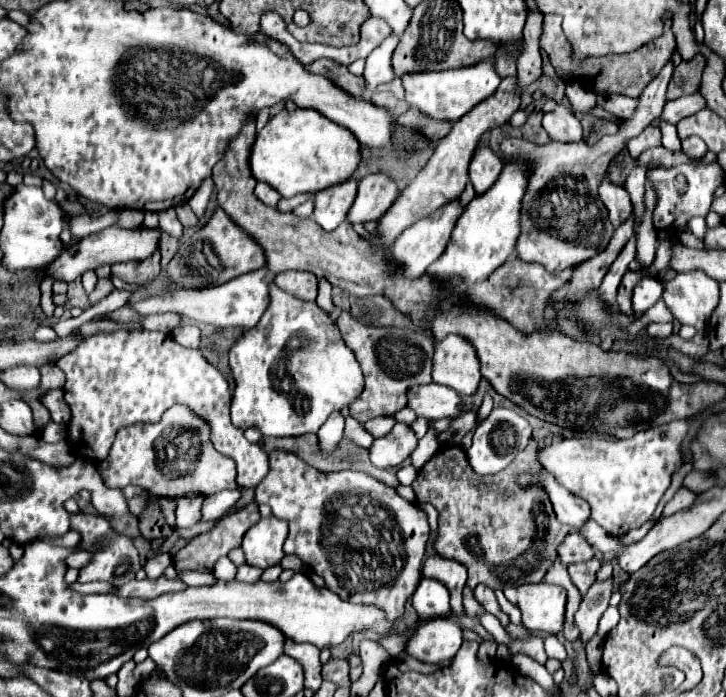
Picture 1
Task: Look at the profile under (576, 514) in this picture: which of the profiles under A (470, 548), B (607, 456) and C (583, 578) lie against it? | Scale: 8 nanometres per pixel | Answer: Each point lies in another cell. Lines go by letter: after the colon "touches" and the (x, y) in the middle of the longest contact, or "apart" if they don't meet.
A: touches (552, 506)
B: touches (570, 491)
C: apart

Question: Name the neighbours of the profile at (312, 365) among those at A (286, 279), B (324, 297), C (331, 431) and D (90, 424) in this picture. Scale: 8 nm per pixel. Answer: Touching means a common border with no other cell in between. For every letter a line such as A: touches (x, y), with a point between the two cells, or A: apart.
A: touches (290, 294)
B: touches (323, 308)
C: touches (327, 418)
D: touches (230, 415)

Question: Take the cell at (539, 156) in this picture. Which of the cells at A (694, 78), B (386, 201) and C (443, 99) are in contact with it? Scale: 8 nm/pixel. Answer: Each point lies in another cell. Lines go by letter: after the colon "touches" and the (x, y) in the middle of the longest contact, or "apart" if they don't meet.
A: touches (668, 83)
B: apart
C: apart

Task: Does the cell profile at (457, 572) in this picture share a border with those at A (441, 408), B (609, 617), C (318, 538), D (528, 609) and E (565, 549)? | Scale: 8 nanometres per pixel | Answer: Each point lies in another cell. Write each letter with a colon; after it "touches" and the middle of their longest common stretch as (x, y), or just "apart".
A: apart
B: apart
C: touches (422, 564)
D: apart
E: apart

